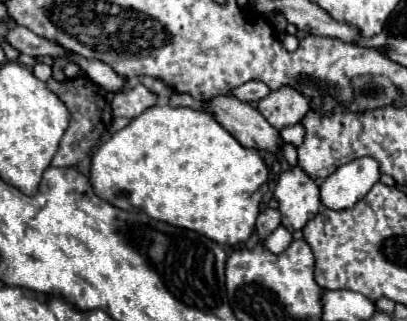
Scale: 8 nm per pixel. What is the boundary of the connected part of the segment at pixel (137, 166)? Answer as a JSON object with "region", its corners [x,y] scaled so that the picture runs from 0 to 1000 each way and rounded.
{"region":[[[381,327],[278,414],[273,433],[233,470],[219,558],[233,601],[292,651],[342,651],[386,688],[455,707],[543,763],[577,769],[602,757],[627,713],[636,632],[661,583],[661,526],[631,464],[582,445],[518,358],[464,333],[425,340],[420,327]]]}

